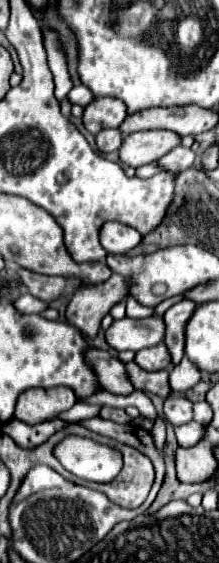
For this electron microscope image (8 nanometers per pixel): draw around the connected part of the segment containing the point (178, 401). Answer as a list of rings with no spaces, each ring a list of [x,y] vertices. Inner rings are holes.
[[[171,395],[165,399],[165,417],[171,425],[185,425],[193,419],[191,401],[181,395]]]

